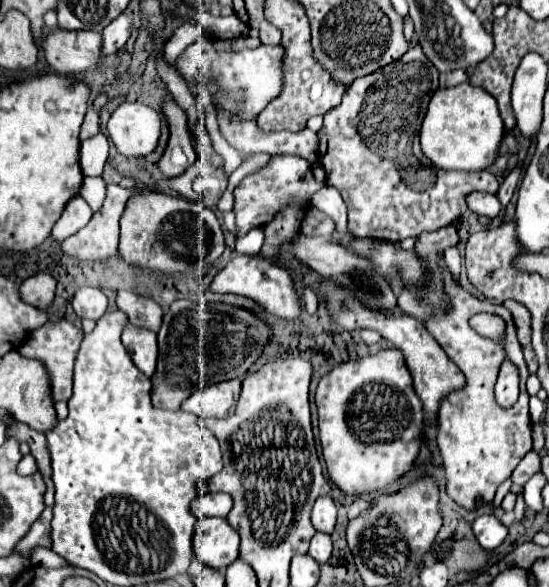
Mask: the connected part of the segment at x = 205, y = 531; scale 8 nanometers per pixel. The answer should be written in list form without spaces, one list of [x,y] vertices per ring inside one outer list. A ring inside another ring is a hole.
[[[203,518],[195,526],[193,548],[205,566],[223,570],[239,556],[239,534],[225,518]]]

